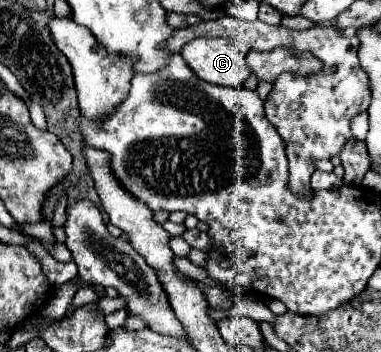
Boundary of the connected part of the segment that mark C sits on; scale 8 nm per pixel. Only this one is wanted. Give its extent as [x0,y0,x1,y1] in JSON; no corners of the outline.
[181,38,249,88]

